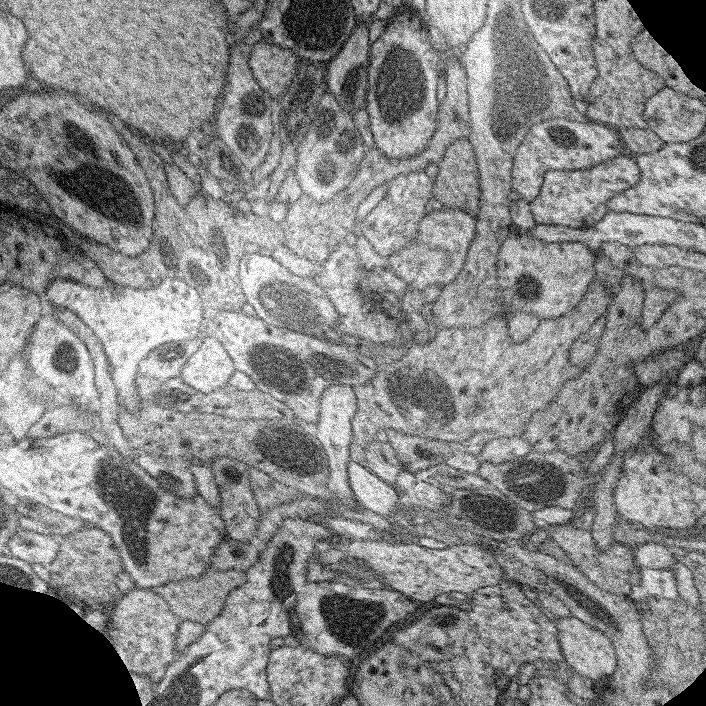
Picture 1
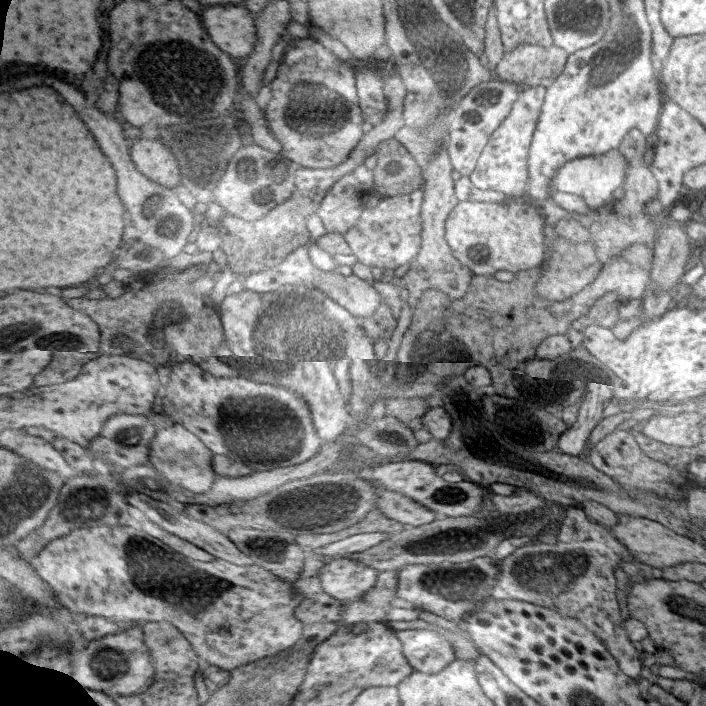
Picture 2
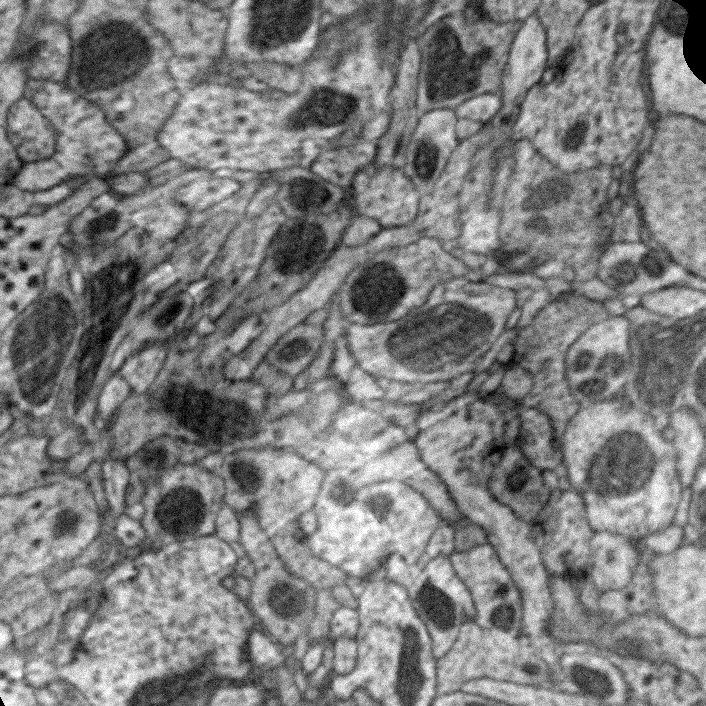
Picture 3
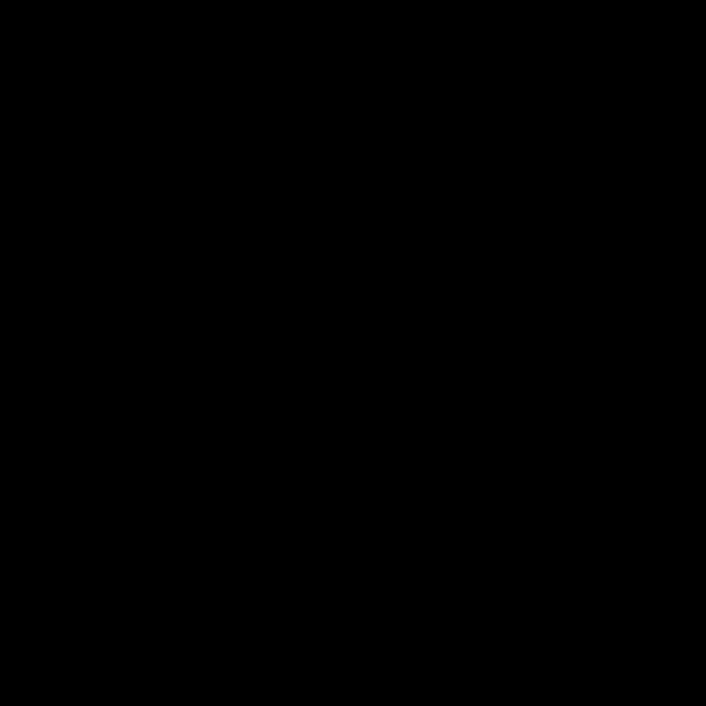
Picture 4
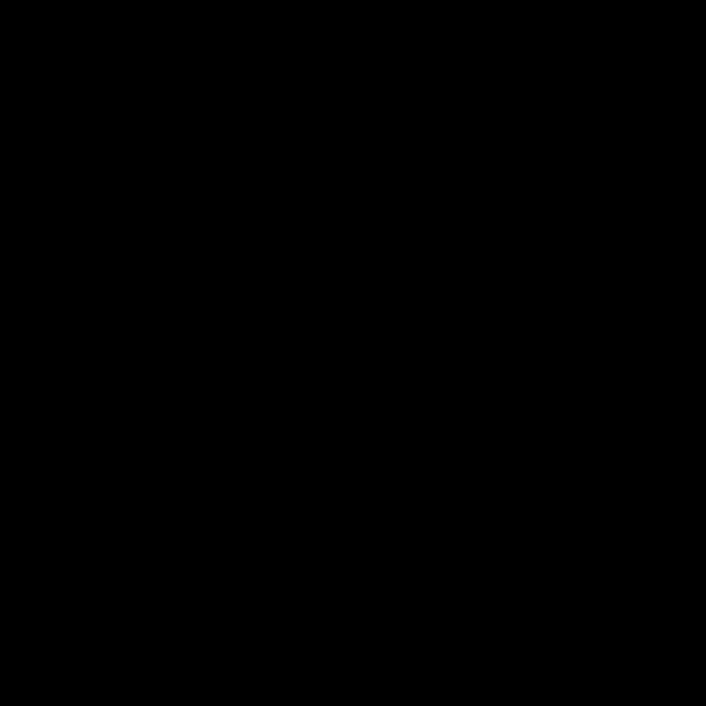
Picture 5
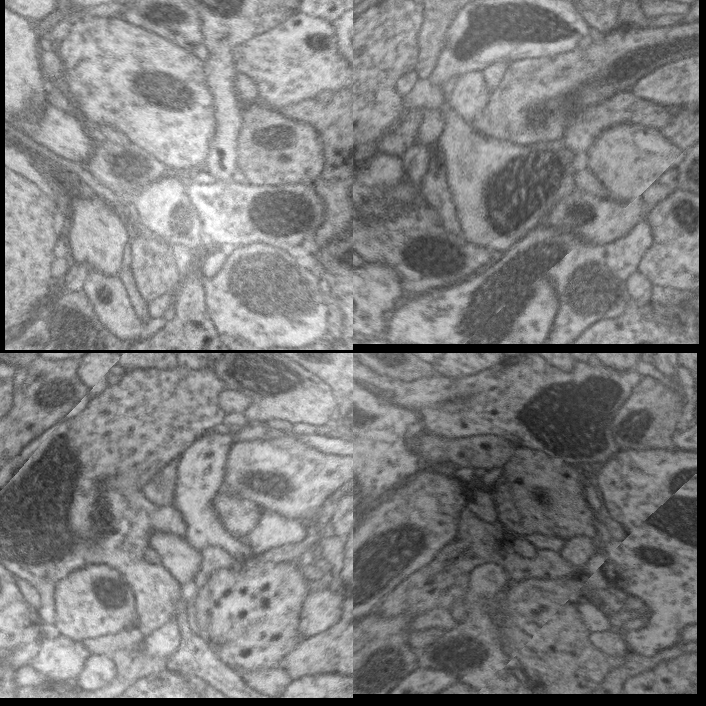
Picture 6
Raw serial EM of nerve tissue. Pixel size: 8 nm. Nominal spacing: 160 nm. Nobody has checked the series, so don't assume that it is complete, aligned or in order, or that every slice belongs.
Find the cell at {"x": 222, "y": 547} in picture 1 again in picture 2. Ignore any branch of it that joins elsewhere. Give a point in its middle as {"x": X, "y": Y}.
{"x": 316, "y": 608}

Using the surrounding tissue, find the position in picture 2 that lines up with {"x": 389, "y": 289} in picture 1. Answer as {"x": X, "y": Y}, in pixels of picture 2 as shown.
{"x": 368, "y": 272}

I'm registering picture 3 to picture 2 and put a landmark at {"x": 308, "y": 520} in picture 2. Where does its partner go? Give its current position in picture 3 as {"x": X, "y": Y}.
{"x": 291, "y": 232}

